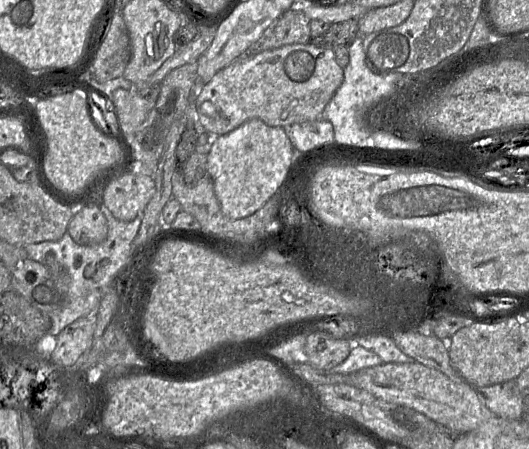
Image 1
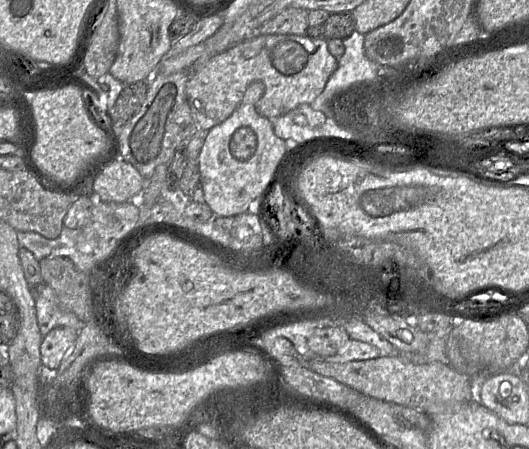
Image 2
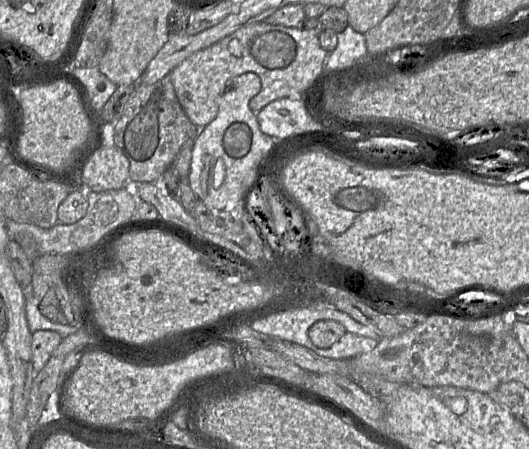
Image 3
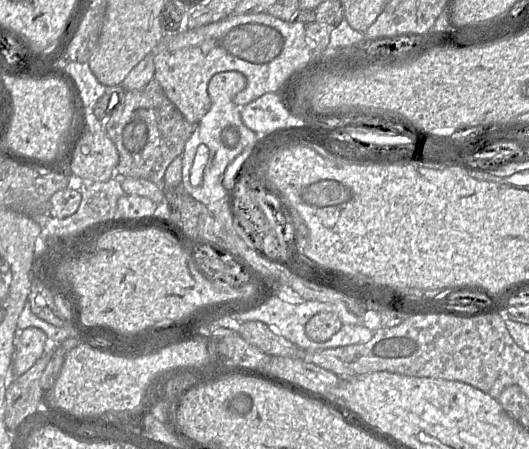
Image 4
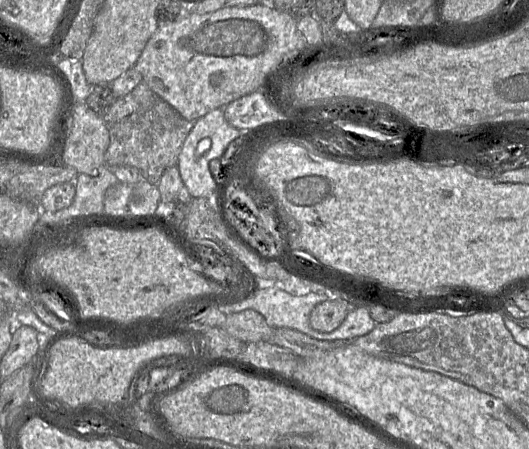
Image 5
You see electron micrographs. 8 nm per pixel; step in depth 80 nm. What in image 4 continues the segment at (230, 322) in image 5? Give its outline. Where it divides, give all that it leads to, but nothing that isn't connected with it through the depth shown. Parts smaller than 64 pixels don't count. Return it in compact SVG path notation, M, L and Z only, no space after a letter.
M249 321L242 324L240 336L270 356L304 358L305 350L285 337L274 334L266 324L260 321Z

